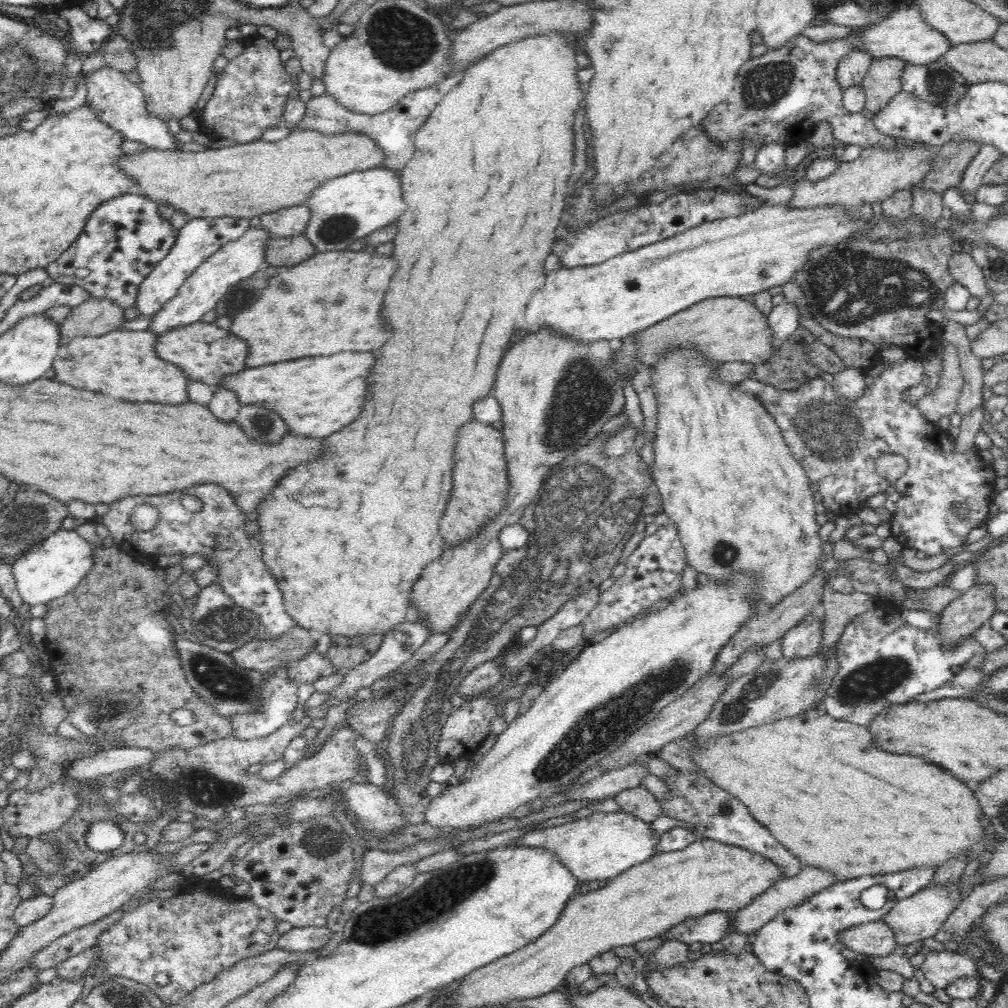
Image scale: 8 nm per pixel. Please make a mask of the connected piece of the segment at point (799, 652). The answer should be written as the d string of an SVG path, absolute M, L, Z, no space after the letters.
M822 614L807 615L798 626L783 637L782 658L808 659L815 656L822 646L824 618Z

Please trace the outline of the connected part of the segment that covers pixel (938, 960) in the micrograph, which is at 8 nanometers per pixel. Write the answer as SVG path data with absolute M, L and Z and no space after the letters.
M951 949L928 953L920 969L934 989L944 989L960 977L978 975L976 962L971 955L953 952Z

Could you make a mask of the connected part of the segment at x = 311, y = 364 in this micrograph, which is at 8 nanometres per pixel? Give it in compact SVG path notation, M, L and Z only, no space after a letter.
M342 352L334 356L298 358L228 376L220 385L234 390L242 404L264 404L280 414L290 430L304 436L326 438L360 416L366 404L368 374L376 362L374 352Z

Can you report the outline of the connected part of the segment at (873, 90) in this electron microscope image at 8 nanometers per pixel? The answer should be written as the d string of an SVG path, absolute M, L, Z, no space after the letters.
M896 57L874 59L861 85L865 92L865 108L875 113L898 92L902 91L902 73L907 65L905 60Z

